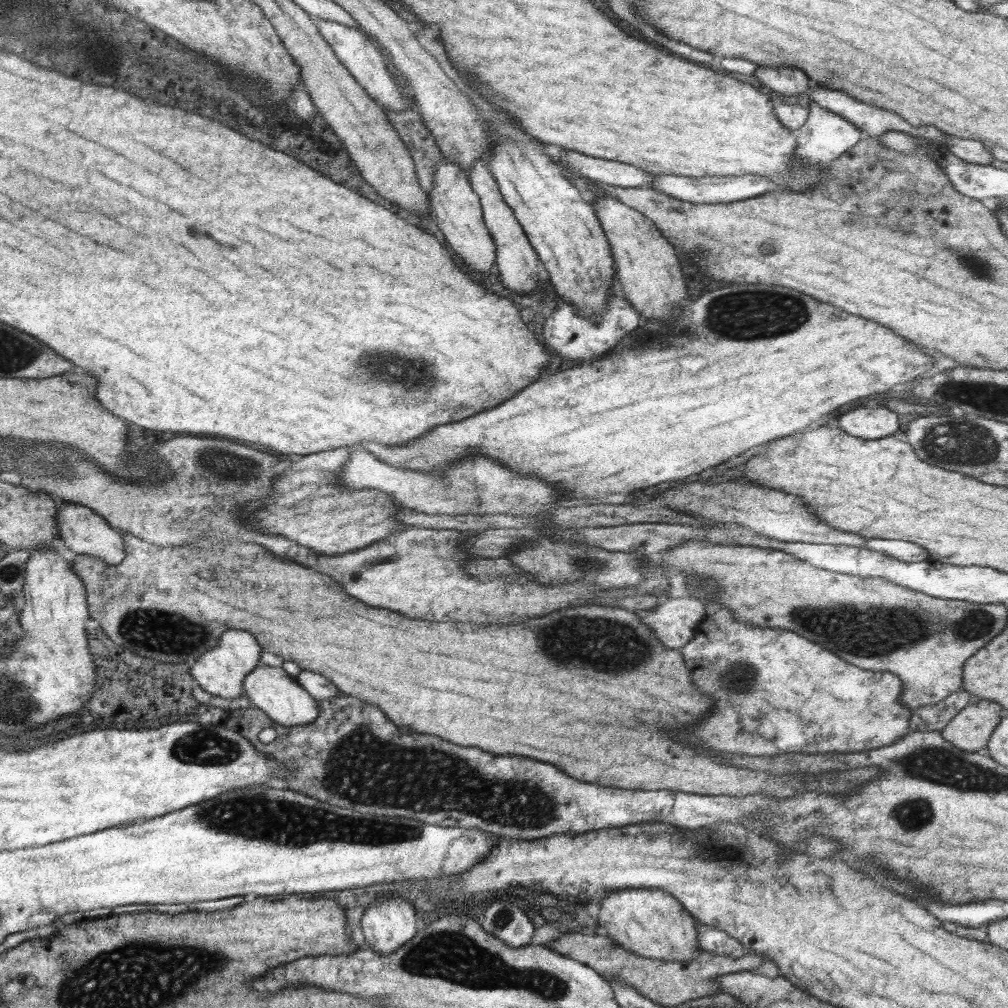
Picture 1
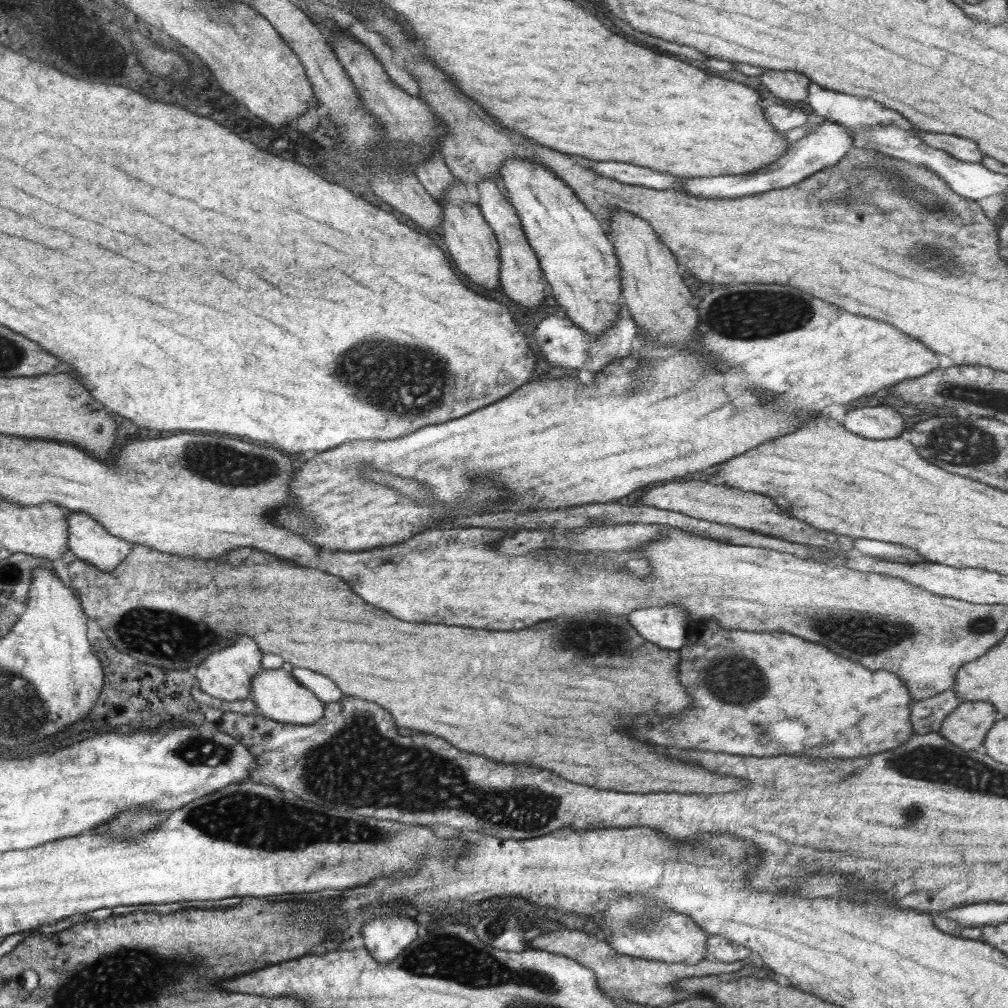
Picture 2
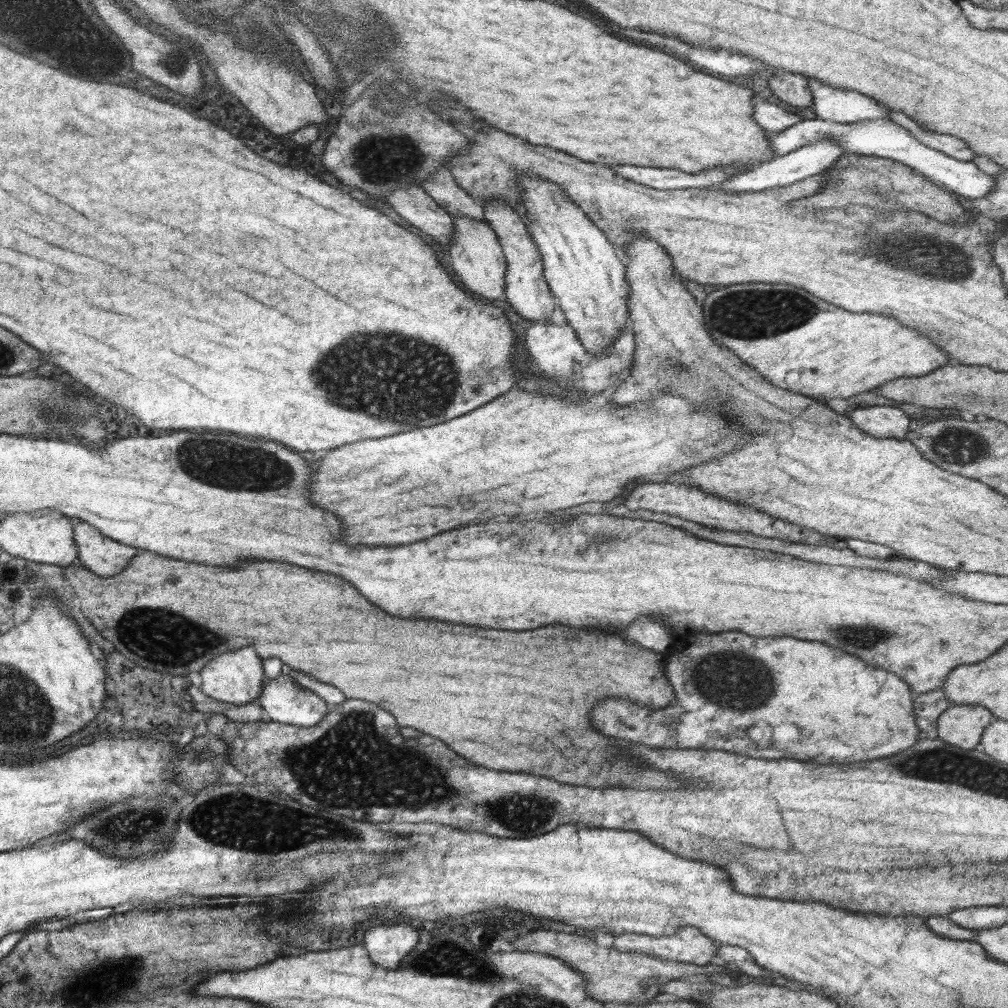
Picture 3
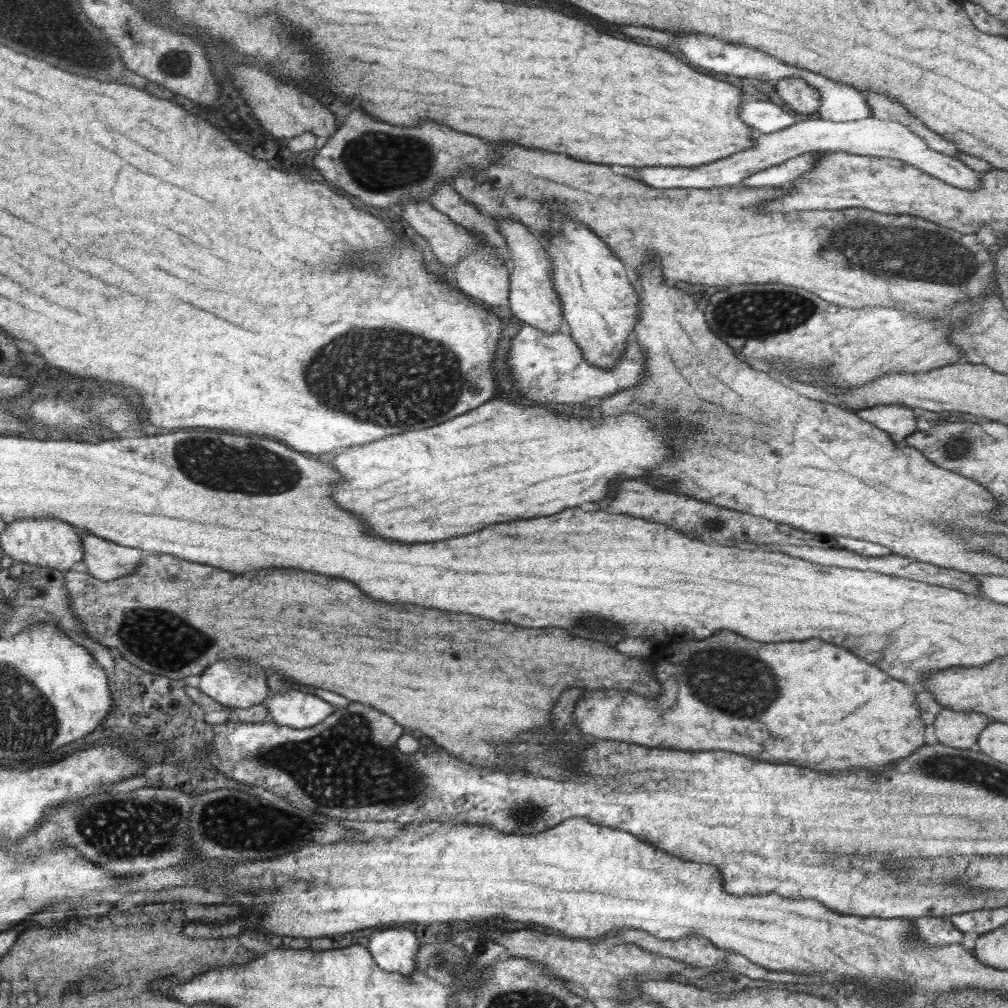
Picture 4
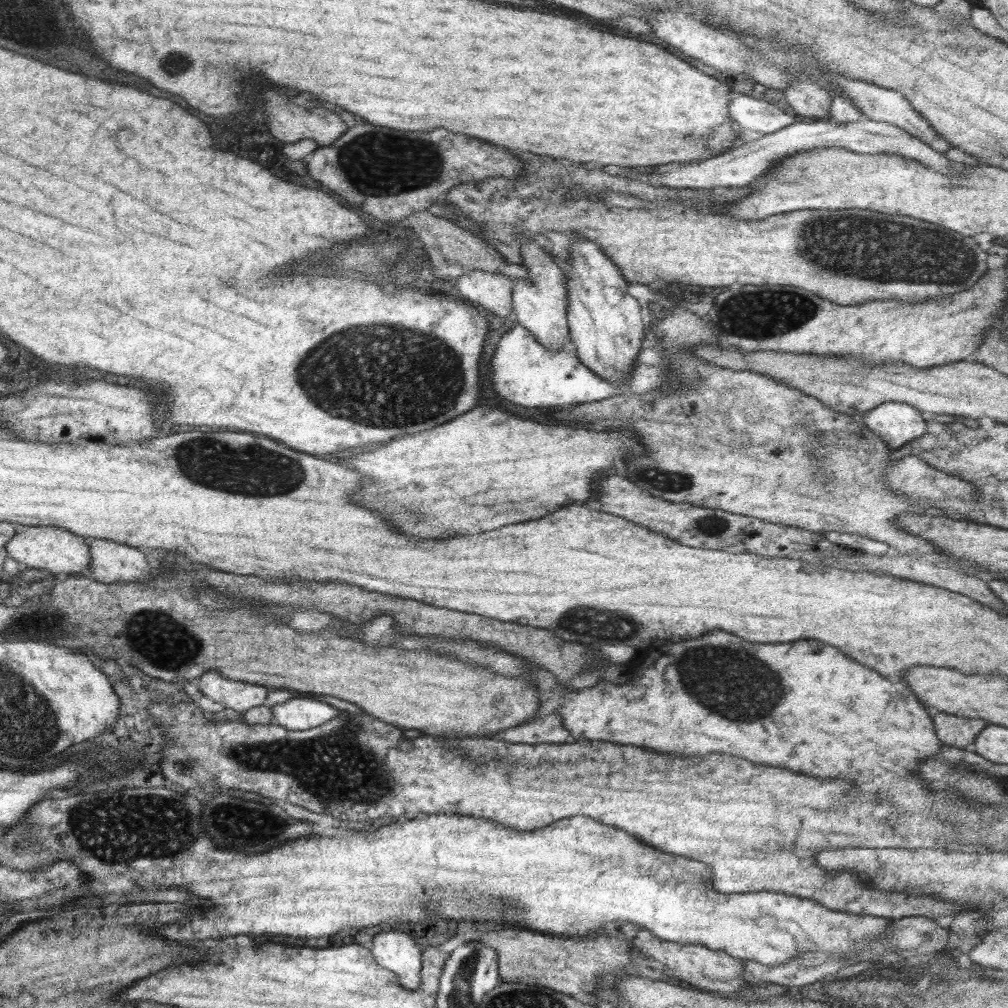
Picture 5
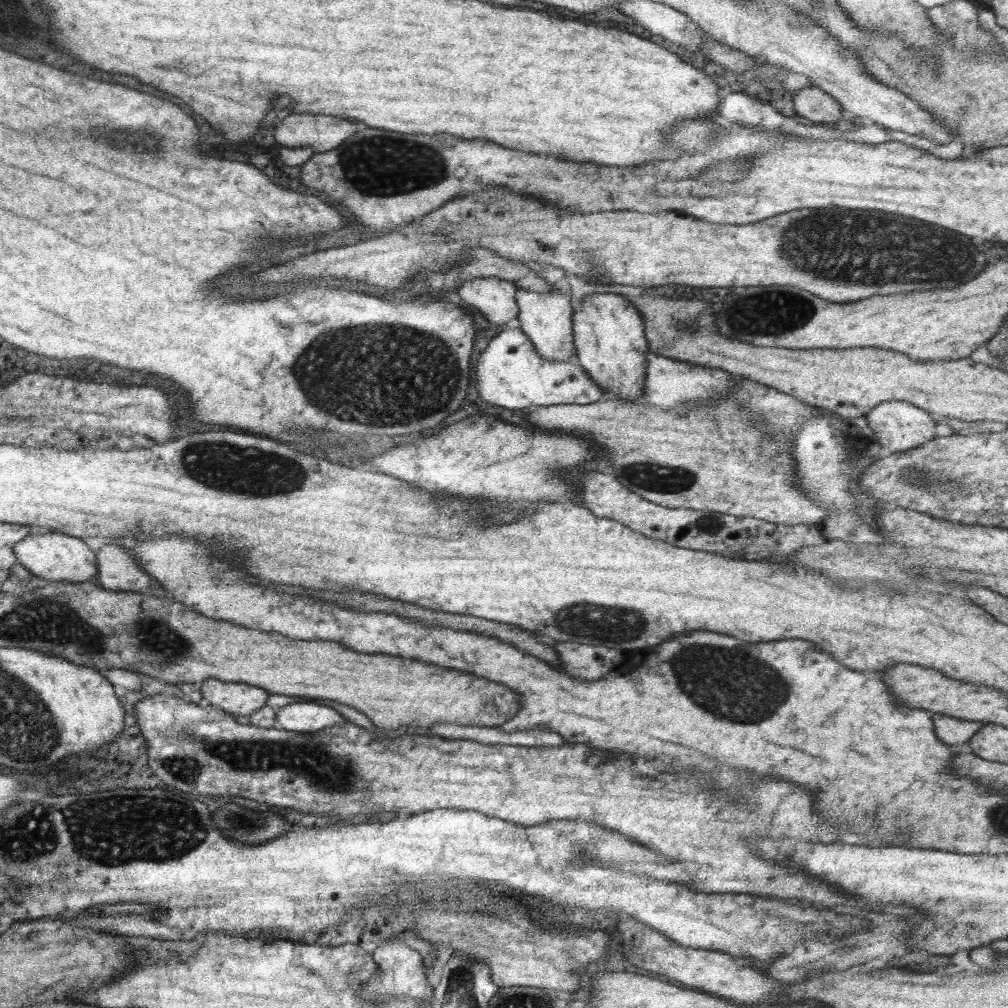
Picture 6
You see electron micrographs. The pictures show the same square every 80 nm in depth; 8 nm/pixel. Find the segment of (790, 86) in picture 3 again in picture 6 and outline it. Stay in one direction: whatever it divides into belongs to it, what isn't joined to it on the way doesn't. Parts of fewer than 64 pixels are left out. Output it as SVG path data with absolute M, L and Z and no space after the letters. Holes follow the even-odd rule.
M814 85L791 94L796 114L814 123L835 126L845 117L838 101Z

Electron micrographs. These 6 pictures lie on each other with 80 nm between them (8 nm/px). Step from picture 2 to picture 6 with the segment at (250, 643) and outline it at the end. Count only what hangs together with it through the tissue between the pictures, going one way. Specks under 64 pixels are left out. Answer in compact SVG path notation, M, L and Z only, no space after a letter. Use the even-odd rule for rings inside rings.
M208 678L199 686L200 697L233 716L250 716L266 705L268 692L250 684L222 682Z

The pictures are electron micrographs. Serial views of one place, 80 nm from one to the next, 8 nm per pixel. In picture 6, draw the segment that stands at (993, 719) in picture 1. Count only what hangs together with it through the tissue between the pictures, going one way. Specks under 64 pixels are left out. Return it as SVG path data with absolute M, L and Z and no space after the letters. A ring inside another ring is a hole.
M933 713L931 714L936 736L951 747L958 747L977 733L984 722L967 721L960 718L954 718L950 715Z

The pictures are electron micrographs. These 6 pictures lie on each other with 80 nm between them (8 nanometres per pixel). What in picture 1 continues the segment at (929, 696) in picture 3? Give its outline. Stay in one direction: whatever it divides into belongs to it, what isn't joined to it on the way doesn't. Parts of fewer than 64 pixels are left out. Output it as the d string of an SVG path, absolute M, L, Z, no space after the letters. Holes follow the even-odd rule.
M965 689L954 692L936 704L924 705L911 711L910 728L914 731L941 731L968 703L974 701Z

